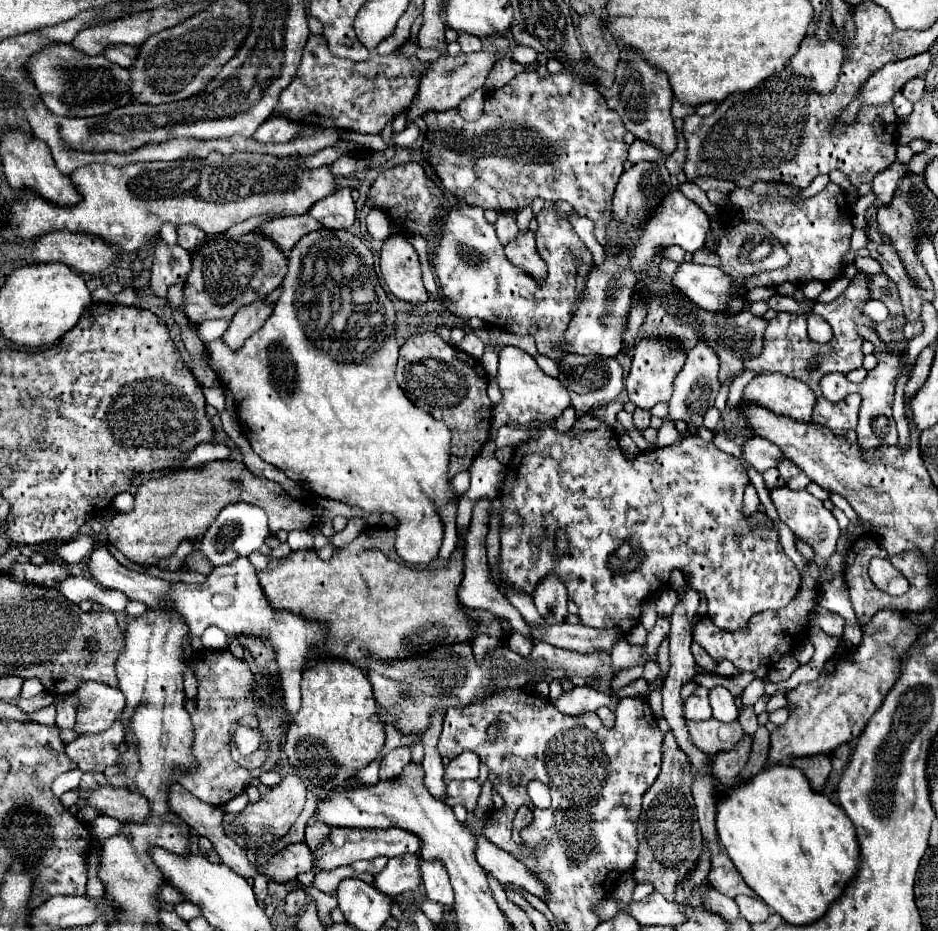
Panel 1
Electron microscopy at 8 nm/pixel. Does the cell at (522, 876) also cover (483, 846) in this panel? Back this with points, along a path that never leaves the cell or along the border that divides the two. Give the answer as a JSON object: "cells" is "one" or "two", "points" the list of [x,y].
{"cells":"one","points":[[502,864]]}

